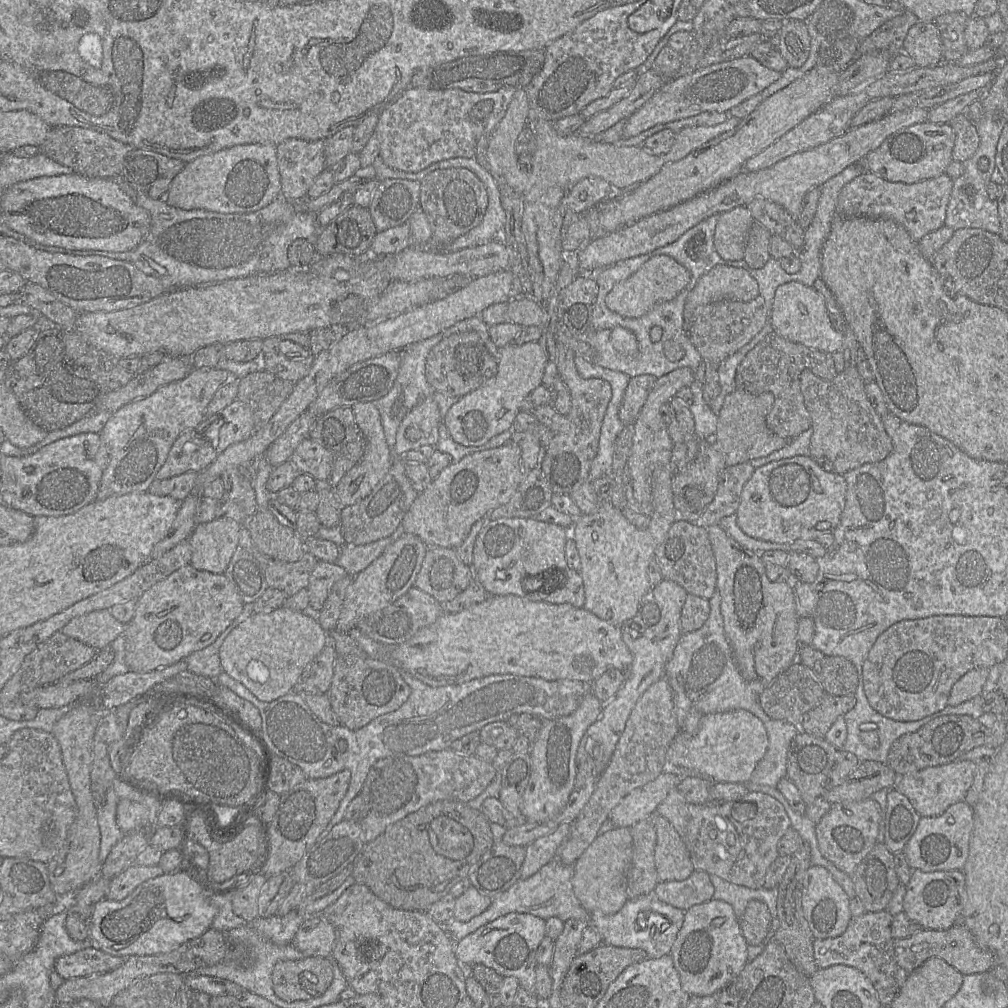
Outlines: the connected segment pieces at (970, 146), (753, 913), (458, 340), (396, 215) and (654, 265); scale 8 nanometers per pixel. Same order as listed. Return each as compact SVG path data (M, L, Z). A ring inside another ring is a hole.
M965 114L957 115L949 123L955 133L952 159L964 162L971 158L979 147L980 138L977 128Z
M751 900L739 919L740 929L748 945L761 944L771 927L771 915L767 905L759 900Z
M476 331L452 334L435 345L426 361L426 378L438 392L463 397L479 389L498 372L498 360L488 351Z
M391 178L380 182L368 207L378 232L408 221L420 207L419 181Z
M670 256L649 258L628 279L614 286L605 299L609 310L626 318L638 318L654 305L674 299L690 282L690 272Z

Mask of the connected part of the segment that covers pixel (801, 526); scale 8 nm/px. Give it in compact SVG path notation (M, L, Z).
M809 455L773 461L755 468L745 483L735 513L737 525L746 535L766 542L791 544L797 539L816 540L823 534L833 533L838 526L845 505L846 490L843 475L826 472Z

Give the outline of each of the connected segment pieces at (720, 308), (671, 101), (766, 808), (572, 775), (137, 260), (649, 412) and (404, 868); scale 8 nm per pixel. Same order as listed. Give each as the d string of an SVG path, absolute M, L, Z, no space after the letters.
M760 295L748 302L724 299L695 310L692 323L687 325L687 334L705 365L705 382L702 391L706 404L709 405L721 392L718 368L722 361L747 345L760 333L768 321L769 310L764 298Z
M746 55L673 78L627 119L622 137L630 138L657 124L688 118L706 111L728 113L736 105L763 91L781 75L781 72L769 69L751 55Z
M676 787L658 805L655 813L667 819L677 831L689 851L695 870L702 870L730 883L752 889L763 887L768 868L779 856L777 844L791 827L784 806L774 797L757 791L749 791L735 801L697 805L688 803Z
M590 691L570 715L544 721L530 745L531 773L520 803L521 813L527 822L546 822L566 805L577 774L576 755L580 741L587 728L601 716L603 706Z
M138 193L138 195L135 197L134 202L136 205L147 210L151 217L150 229L146 237L143 239L143 241L137 247L135 247L130 251L126 252L99 251L99 253L95 253L95 255L89 256L106 257L113 260L129 262L133 264L137 269L142 271L144 274L158 279L167 291L181 288L196 287L205 284L221 282L229 279L243 278L254 274L274 273L284 271L286 269L289 269L289 267L291 266L290 261L288 259L288 248L291 245L291 243L296 239L303 238L307 240L313 240L314 244L314 238L318 235L320 231L320 227L318 224L318 213L298 211L296 209L295 203L298 201L287 201L281 196L279 196L269 205L265 206L264 208L258 211L243 214L239 213L222 214L204 209L182 210L180 208L168 205L164 200L152 199L146 194L140 193Z
M689 367L678 368L660 378L649 393L641 411L634 421L632 446L627 459L630 481L625 487L628 505L635 511L646 516L652 513L652 474L658 466L670 463L672 442L667 425L661 418L660 408L675 397L676 392L683 387L689 387L695 381L695 374Z
M436 801L392 824L375 840L365 844L353 863L352 876L396 909L427 911L433 903L449 894L456 883L468 877L472 867L493 843L490 821L482 811L461 801Z

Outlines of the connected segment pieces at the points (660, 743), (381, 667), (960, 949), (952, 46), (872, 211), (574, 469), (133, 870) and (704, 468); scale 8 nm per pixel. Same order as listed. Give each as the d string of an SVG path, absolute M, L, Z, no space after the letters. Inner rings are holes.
M663 676L650 685L637 701L609 764L600 775L595 790L583 810L571 823L569 833L559 846L554 859L567 866L575 864L596 839L601 825L609 818L611 810L621 799L667 770L667 751L679 732L673 691Z
M334 629L327 634L328 641L333 644L336 650L334 675L327 695L332 710L337 715L341 725L350 730L358 730L375 718L398 710L406 702L411 694L411 688L403 680L401 669L395 663L371 658L347 633Z
M887 909L878 912L865 912L860 916L852 916L847 929L841 935L826 939L815 938L813 949L818 967L827 968L843 964L857 968L873 984L882 1006L889 1006L912 971L930 957L937 956L944 959L963 975L986 972L995 966L993 955L978 946L971 932L963 924L955 924L946 930L922 929L907 938L895 939L891 932L893 917Z
M946 13L934 20L942 42L943 62L957 61L967 52L964 30L968 19L962 13Z
M867 171L841 190L835 207L835 217L889 219L904 227L911 238L919 243L925 235L944 226L953 183L954 180L947 174L914 184L905 184L889 182Z
M557 343L558 375L571 397L571 409L567 415L570 429L568 432L554 435L539 466L553 493L568 496L588 479L598 450L603 418L612 396L608 382L597 378L583 379L576 370L574 358L572 349Z
M131 865L110 881L106 898L121 901L143 882L164 874L159 865L139 866Z
M736 389L724 399L717 414L716 440L707 448L698 447L696 458L680 473L672 477L673 503L678 516L697 523L713 500L722 472L731 466L765 457L783 448L787 441L773 433L766 425L766 417L774 405L771 393L752 395Z

